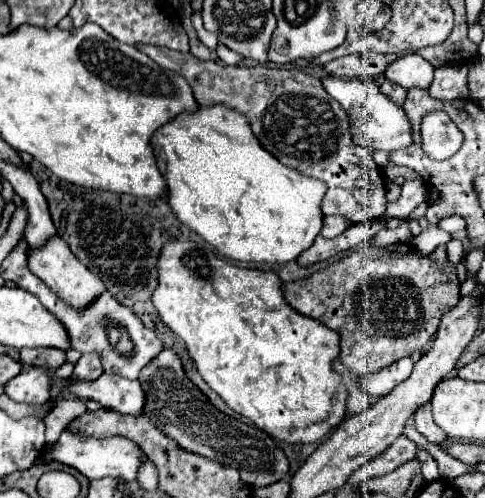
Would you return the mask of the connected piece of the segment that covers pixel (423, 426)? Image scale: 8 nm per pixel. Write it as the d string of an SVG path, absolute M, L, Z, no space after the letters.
M426 403L424 407L420 407L414 413L414 421L416 421L416 429L430 441L430 443L440 443L440 439L446 439L444 433L440 431L440 427L434 423L432 413L430 413L430 403Z

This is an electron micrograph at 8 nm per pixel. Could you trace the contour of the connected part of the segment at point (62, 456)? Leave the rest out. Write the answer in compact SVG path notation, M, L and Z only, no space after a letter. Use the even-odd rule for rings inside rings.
M64 429L60 439L48 447L48 453L52 455L54 461L60 461L64 465L70 465L78 469L82 475L88 479L102 479L102 477L114 477L114 479L124 479L124 481L134 481L136 471L140 465L140 459L144 457L142 451L128 439L122 437L106 437L106 439L92 439L88 435L80 435L76 431Z

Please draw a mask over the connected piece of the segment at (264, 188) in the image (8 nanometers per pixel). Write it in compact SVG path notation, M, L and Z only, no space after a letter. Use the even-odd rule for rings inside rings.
M220 103L198 107L190 113L184 111L158 128L151 143L156 165L166 179L170 209L180 223L214 245L222 257L258 263L288 263L308 249L320 233L324 217L320 211L320 201L326 191L324 183L280 165L280 161L258 143L242 113L222 107Z

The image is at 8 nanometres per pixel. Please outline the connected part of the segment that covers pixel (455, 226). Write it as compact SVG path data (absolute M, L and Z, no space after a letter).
M448 217L448 219L442 219L440 223L438 223L438 227L440 229L444 229L444 231L448 231L448 233L456 233L456 231L462 231L464 227L466 227L466 223L460 219L460 217Z

